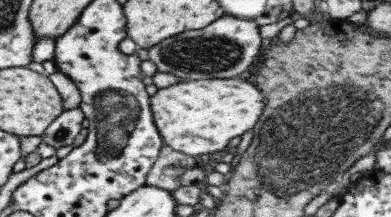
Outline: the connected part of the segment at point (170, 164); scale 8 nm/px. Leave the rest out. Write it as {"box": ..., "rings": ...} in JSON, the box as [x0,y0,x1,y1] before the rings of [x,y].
{"box":[145,146,194,191],"rings":[[[164,146],[145,176],[145,184],[171,191],[180,186],[178,176],[194,166],[192,157]]]}

